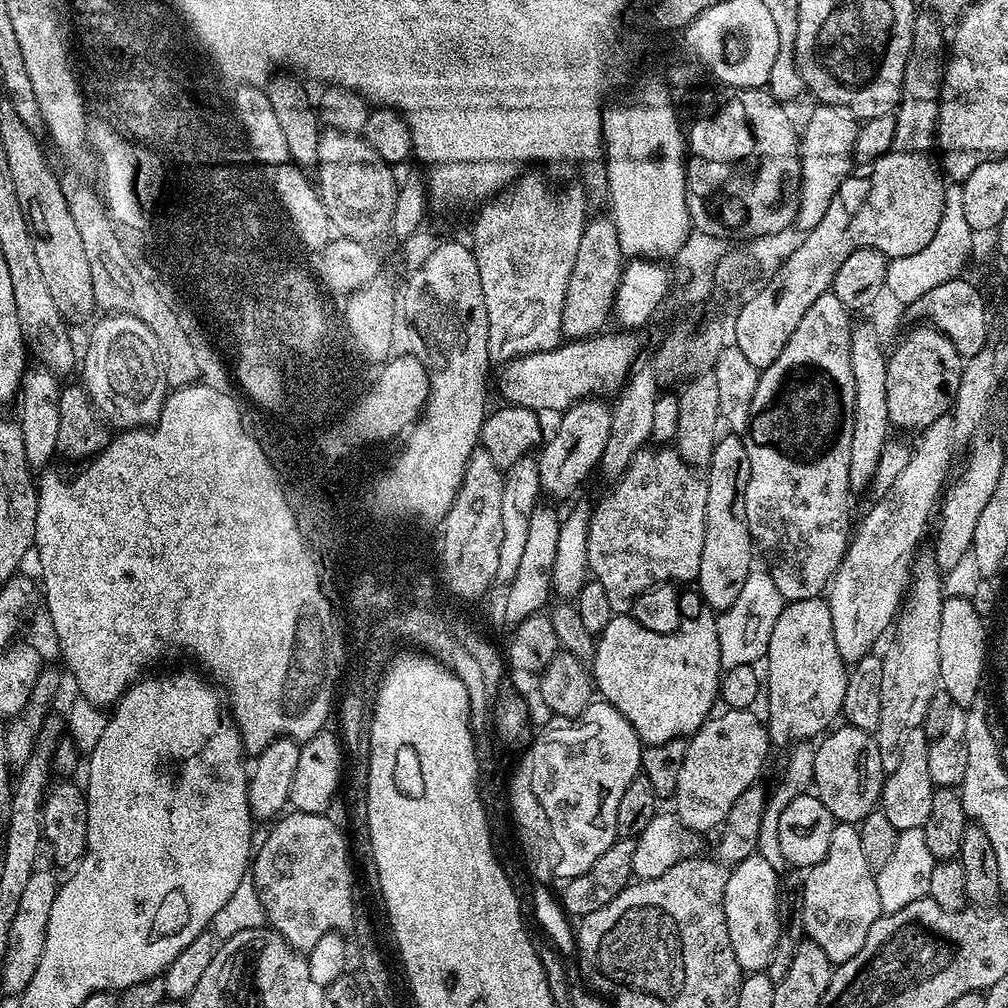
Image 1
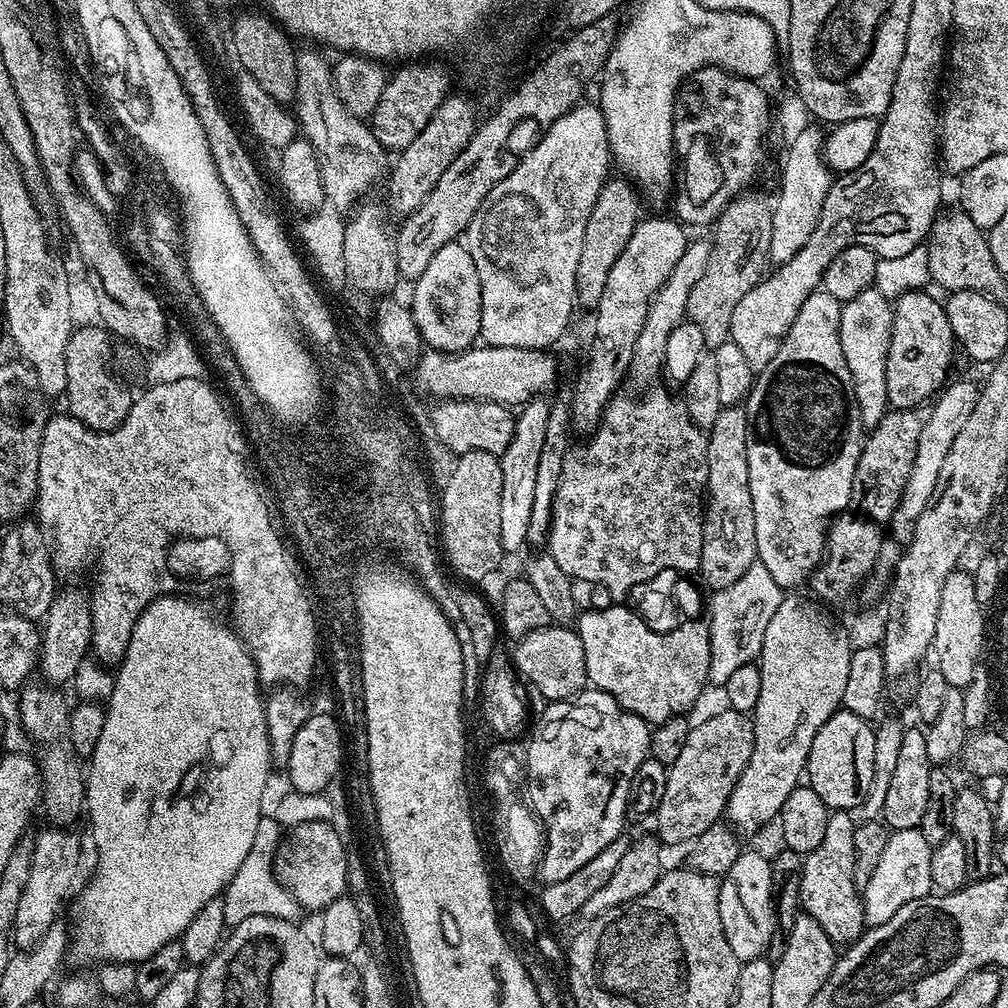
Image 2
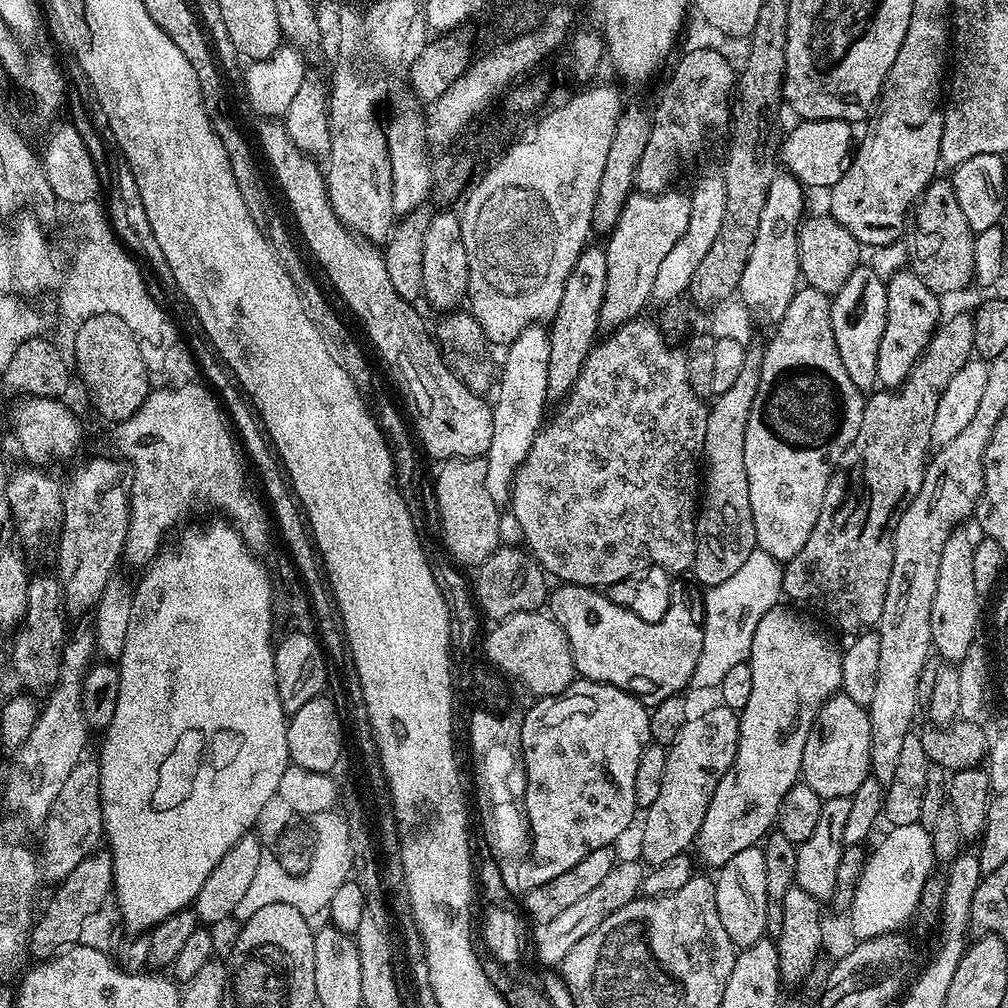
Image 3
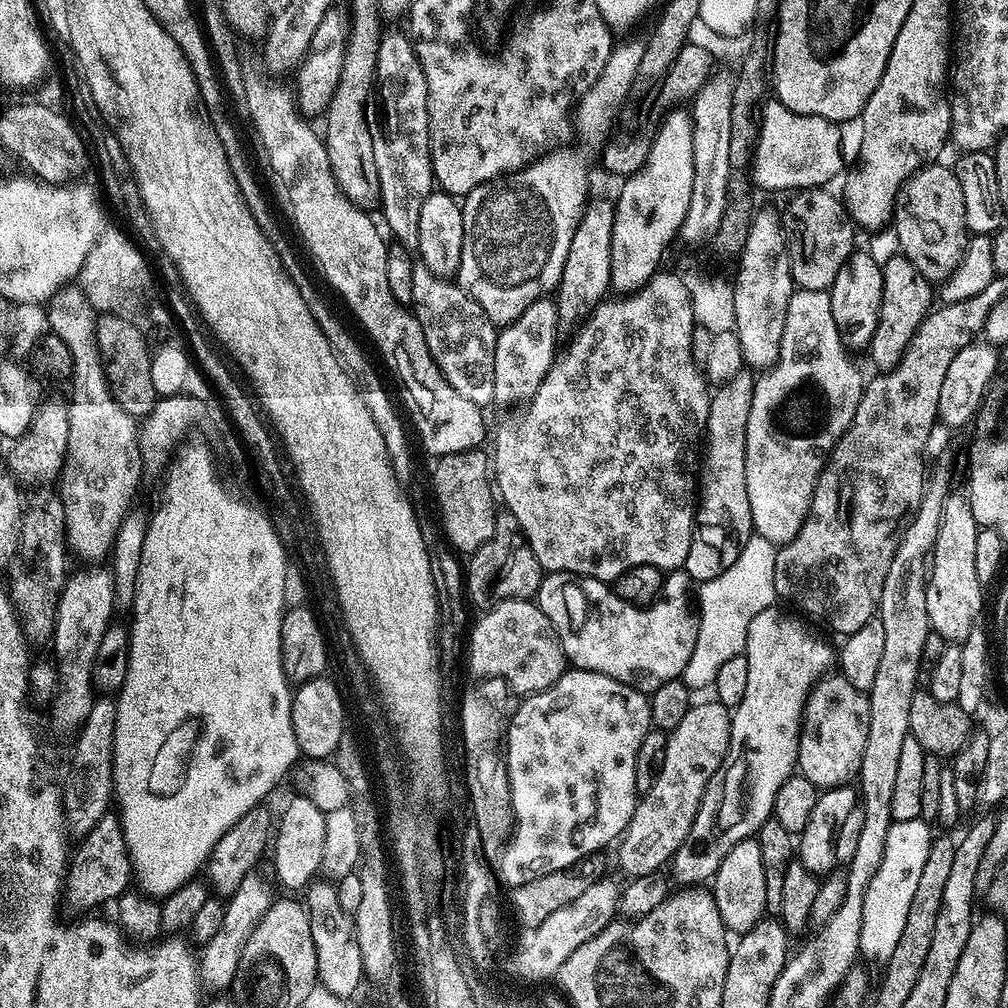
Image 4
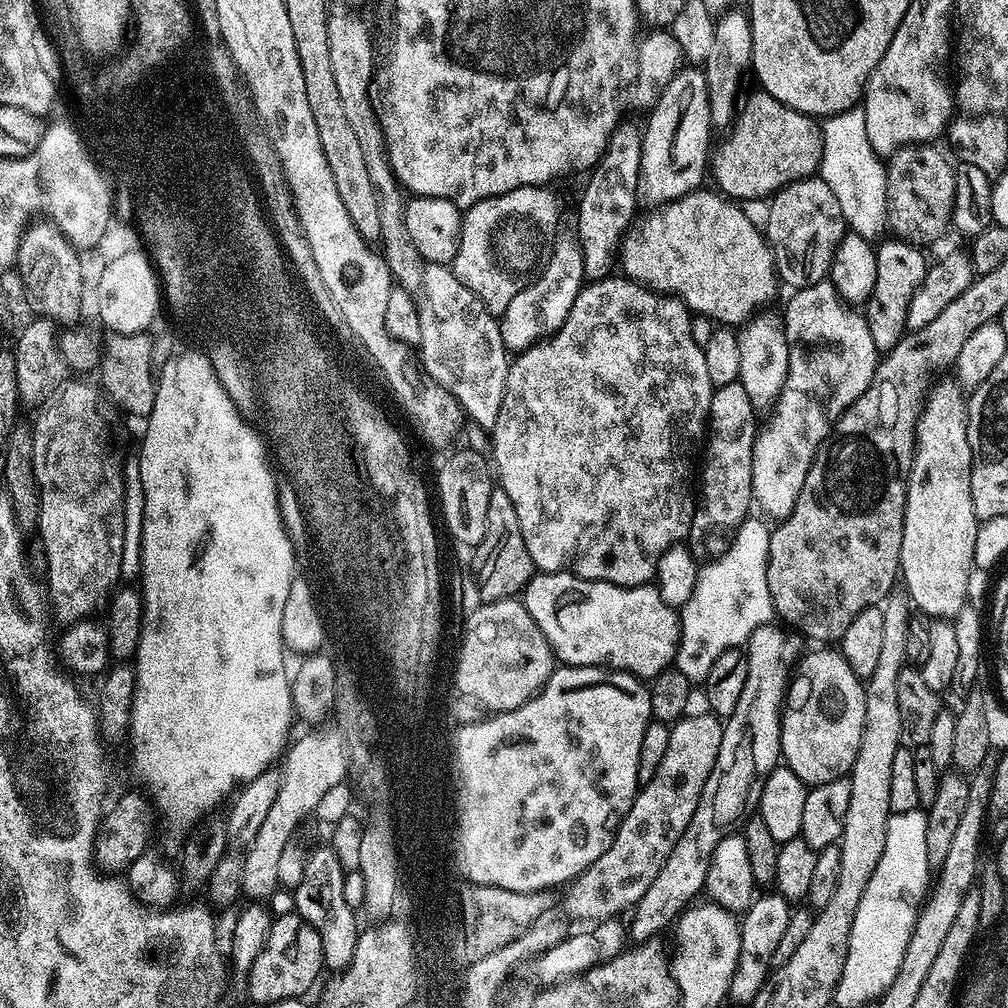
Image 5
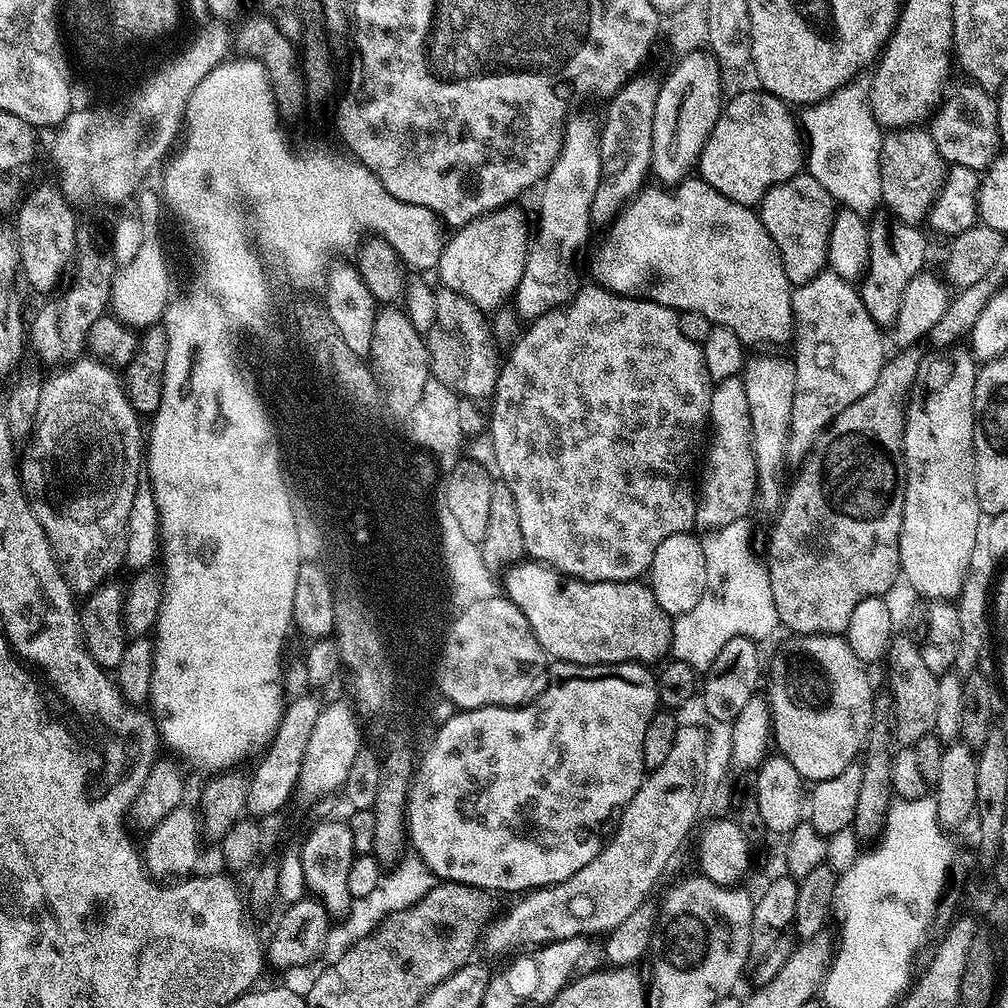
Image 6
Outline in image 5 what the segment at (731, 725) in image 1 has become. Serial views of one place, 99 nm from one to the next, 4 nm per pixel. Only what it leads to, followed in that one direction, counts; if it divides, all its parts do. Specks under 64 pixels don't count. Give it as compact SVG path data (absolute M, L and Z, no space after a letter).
M685 715L671 725L670 746L666 746L666 754L662 762L658 762L654 778L637 791L606 854L571 881L572 896L580 903L580 916L588 920L586 922L617 917L623 908L635 906L642 894L646 894L650 882L654 882L658 870L662 870L662 862L670 858L674 842L678 842L686 826L690 826L690 818L694 818L694 810L698 810L698 798L702 798L702 786L706 786L710 770L714 770L724 733L721 717L692 715Z

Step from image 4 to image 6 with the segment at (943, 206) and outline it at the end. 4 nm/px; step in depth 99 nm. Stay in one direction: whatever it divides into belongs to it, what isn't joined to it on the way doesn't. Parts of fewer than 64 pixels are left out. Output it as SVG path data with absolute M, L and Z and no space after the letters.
M924 126L889 131L881 142L880 162L883 207L902 222L923 225L946 175L946 161L934 146L931 131Z

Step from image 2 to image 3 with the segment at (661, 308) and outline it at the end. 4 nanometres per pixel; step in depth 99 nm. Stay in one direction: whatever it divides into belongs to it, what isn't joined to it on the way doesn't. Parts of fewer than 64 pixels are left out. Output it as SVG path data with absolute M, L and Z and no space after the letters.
M719 171L704 176L696 184L696 189L690 192L690 222L686 222L686 234L674 242L674 246L666 253L658 275L654 278L652 300L655 303L671 305L671 300L679 298L692 287L694 270L706 258L706 250L714 246L714 238L718 238L718 230L722 230L722 218L726 218L726 186L723 175Z

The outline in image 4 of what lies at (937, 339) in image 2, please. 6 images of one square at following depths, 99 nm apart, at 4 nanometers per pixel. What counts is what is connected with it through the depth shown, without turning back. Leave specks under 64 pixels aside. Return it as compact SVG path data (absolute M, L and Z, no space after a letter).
M902 254L892 256L882 265L882 302L878 322L874 326L872 340L866 345L866 352L872 355L872 364L876 370L893 368L902 358L910 338L918 330L934 304L933 285L920 273L918 266Z

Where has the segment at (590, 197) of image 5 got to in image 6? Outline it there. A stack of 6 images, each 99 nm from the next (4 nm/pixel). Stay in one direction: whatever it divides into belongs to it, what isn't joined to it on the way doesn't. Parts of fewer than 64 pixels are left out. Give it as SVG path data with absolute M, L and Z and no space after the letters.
M638 74L627 80L621 88L607 101L604 112L604 125L599 125L600 134L600 161L602 174L598 182L598 190L594 190L594 200L590 202L590 218L593 225L608 226L616 219L629 201L635 199L645 187L644 179L649 179L652 167L652 135L654 134L654 106L658 102L661 81L654 80L645 74Z

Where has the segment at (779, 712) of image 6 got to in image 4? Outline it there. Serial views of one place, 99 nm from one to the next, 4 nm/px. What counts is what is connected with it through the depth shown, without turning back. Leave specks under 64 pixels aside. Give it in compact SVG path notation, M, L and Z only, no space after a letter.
M824 674L820 676L808 693L808 700L804 703L804 717L800 720L800 741L796 759L799 775L814 782L817 790L852 784L860 775L862 750L866 750L866 734L869 726L870 702L867 695L854 690L854 686L850 686L850 682L846 682L846 678L842 675Z

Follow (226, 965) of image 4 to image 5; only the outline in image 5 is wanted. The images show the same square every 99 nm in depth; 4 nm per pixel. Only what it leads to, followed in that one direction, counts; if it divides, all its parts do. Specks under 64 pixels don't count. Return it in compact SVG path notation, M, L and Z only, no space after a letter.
M308 730L301 740L293 739L287 745L282 756L282 771L278 798L274 798L270 810L262 826L258 826L258 834L254 834L254 842L242 852L242 884L241 893L249 901L264 902L276 888L280 880L280 863L284 860L284 847L292 838L300 819L315 813L318 802L326 790L345 782L348 775L346 754L343 752L343 740L336 730Z

